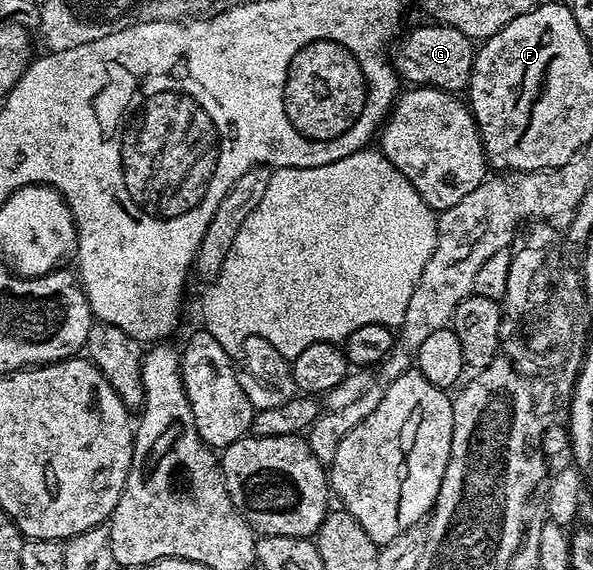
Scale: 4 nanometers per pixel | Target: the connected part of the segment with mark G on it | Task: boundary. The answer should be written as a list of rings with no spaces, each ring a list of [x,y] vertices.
[[[425,23],[429,24],[423,25],[422,28],[413,28],[409,33],[406,31],[405,41],[403,36],[396,45],[391,63],[396,68],[398,77],[405,79],[406,76],[410,80],[408,83],[413,86],[428,86],[454,94],[464,93],[468,89],[473,69],[474,41],[449,24]]]

